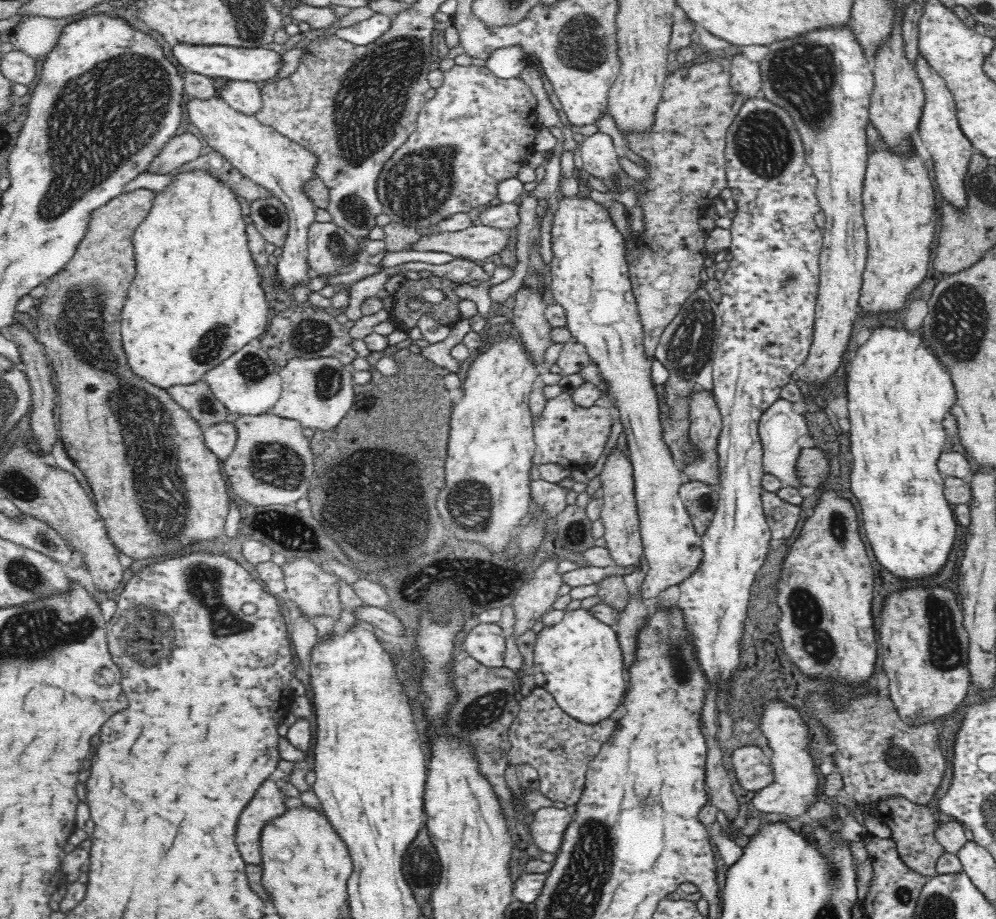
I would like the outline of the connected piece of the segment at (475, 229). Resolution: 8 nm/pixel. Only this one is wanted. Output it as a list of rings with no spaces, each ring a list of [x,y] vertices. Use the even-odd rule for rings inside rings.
[[[474,223],[456,232],[427,233],[411,248],[424,252],[447,252],[458,259],[484,260],[508,244],[507,231]]]

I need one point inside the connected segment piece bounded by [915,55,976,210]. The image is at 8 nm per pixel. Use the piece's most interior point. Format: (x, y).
(939, 129)

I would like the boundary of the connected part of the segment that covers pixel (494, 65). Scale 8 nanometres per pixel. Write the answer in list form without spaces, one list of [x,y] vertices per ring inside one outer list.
[[[508,46],[508,48],[498,48],[486,59],[486,67],[498,78],[508,80],[508,78],[518,77],[520,72],[527,66],[522,47]]]

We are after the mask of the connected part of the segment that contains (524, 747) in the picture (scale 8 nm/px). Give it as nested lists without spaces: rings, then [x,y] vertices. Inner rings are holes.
[[[534,688],[529,696],[520,700],[520,711],[509,730],[511,744],[507,754],[509,764],[528,764],[539,774],[539,791],[550,800],[575,805],[584,790],[588,763],[599,753],[614,730],[616,721],[604,718],[598,724],[584,724],[568,716],[544,689]]]

